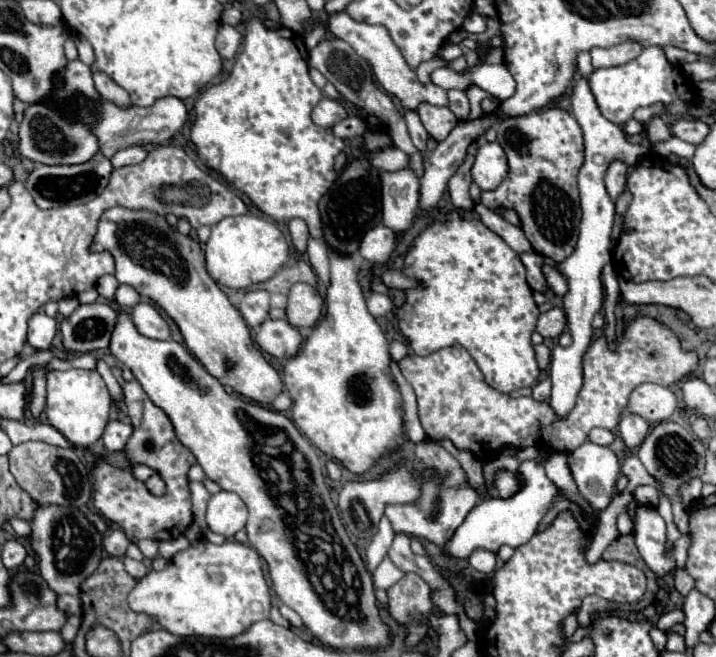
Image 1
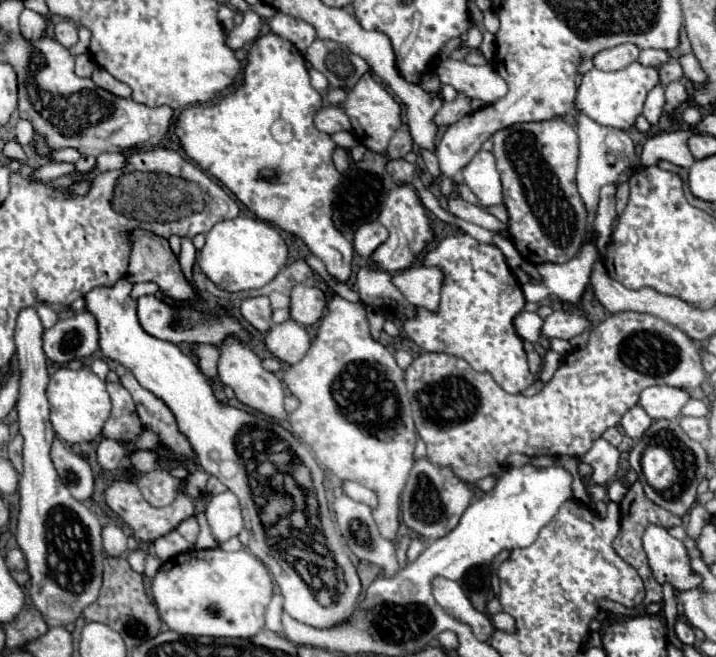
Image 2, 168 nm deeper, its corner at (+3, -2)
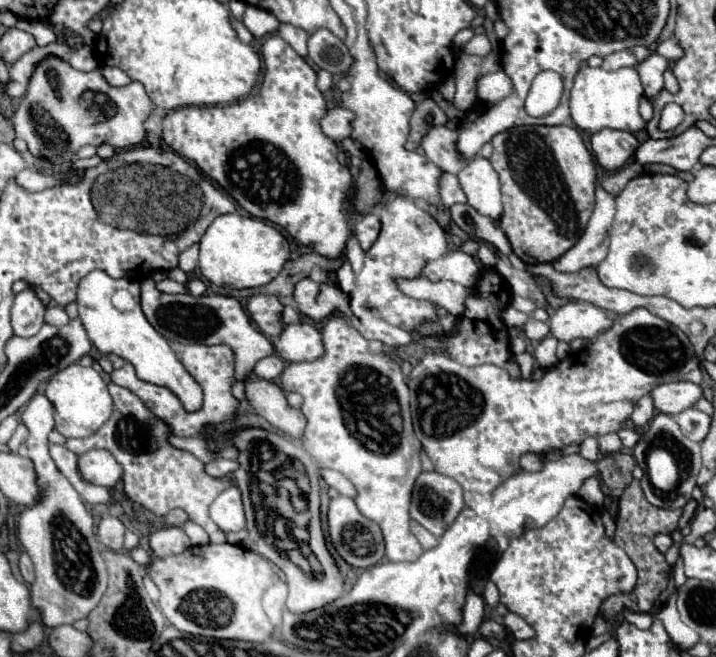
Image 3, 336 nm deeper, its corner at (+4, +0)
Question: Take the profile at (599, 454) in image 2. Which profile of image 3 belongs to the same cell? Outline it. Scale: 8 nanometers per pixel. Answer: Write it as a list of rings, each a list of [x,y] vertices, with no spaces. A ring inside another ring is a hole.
[[[604,434],[604,436],[598,436],[598,448],[604,456],[608,456],[608,454],[614,454],[614,452],[620,452],[622,442],[616,434]]]

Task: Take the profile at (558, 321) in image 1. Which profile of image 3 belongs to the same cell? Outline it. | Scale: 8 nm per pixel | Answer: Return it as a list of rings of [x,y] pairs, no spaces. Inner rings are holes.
[[[570,300],[554,312],[548,326],[552,336],[562,342],[572,342],[576,338],[594,340],[600,332],[612,326],[612,318],[590,302]]]

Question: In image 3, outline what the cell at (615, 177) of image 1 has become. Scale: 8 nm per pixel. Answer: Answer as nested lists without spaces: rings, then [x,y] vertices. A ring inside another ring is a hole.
[[[596,188],[596,208],[582,238],[554,262],[560,272],[576,272],[586,266],[598,266],[608,254],[608,226],[616,214],[614,198],[602,188]]]

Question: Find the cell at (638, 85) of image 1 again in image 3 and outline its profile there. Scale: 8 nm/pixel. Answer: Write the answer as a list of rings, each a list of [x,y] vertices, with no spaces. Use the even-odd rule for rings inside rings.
[[[584,66],[576,74],[572,86],[570,114],[574,124],[586,132],[598,132],[602,128],[640,132],[646,126],[638,112],[640,98],[642,98],[642,82],[636,68],[620,68],[616,72],[608,72],[604,68]]]

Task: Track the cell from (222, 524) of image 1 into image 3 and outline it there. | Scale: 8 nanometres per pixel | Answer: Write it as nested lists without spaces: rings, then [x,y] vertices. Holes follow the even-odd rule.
[[[230,486],[224,490],[210,506],[210,518],[218,524],[222,532],[238,532],[244,528],[244,510],[240,500],[240,490]]]

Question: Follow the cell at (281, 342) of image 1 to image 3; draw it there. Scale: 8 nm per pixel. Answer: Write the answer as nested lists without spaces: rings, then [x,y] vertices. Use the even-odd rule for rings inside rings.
[[[308,322],[284,326],[278,340],[274,340],[274,348],[286,362],[310,362],[324,354],[320,332]]]

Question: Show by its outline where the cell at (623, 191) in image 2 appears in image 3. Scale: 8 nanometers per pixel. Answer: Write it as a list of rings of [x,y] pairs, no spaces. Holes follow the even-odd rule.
[[[632,162],[632,164],[624,166],[624,168],[618,170],[618,172],[610,172],[610,174],[606,174],[606,176],[602,178],[602,188],[604,188],[608,194],[618,196],[620,190],[622,190],[632,178],[640,176],[642,172],[644,172],[644,168],[642,168],[638,162]]]

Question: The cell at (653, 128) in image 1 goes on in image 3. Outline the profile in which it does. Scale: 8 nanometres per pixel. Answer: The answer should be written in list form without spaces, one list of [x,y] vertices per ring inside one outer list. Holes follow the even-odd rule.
[[[652,54],[648,60],[638,64],[638,74],[644,86],[644,96],[654,102],[654,98],[664,90],[664,72],[670,68],[670,62],[660,56]]]

